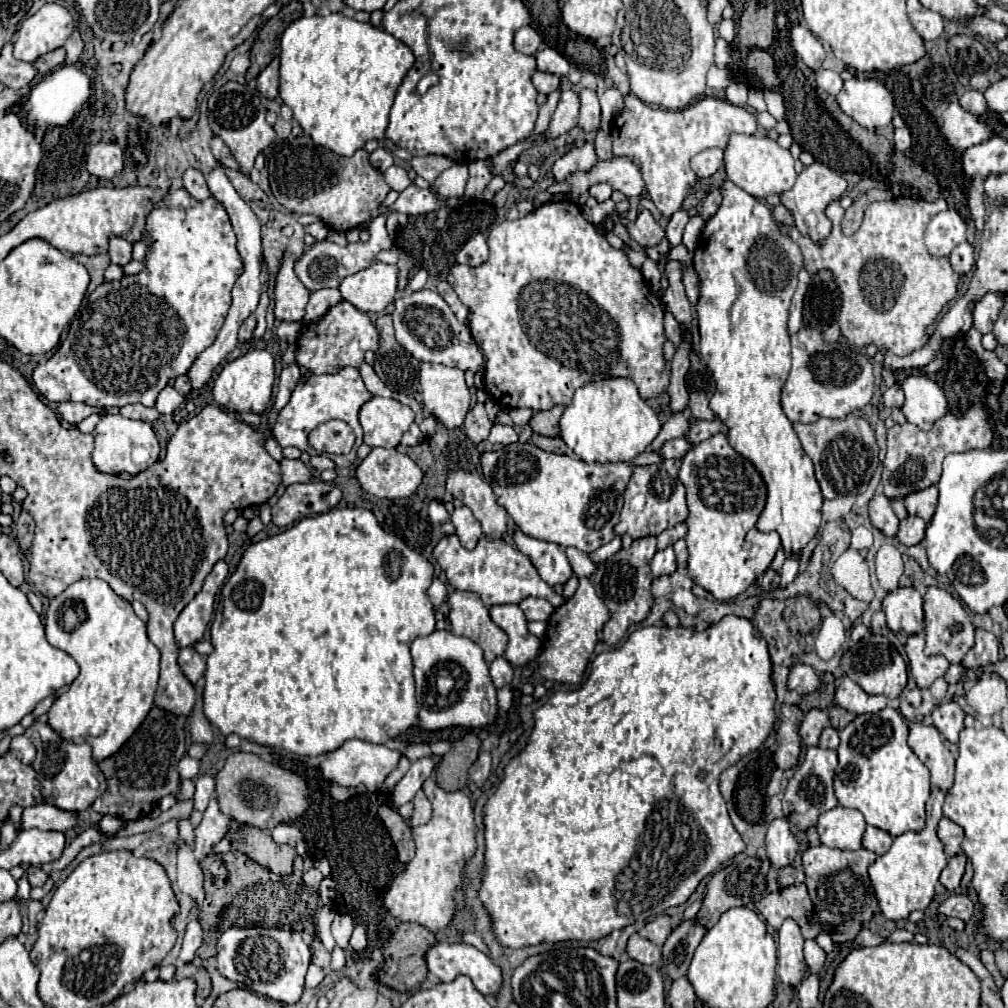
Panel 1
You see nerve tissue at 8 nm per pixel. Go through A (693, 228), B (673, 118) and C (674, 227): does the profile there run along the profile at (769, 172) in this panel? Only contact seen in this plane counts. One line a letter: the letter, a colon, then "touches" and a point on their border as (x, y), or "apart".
A: apart
B: touches (739, 133)
C: apart

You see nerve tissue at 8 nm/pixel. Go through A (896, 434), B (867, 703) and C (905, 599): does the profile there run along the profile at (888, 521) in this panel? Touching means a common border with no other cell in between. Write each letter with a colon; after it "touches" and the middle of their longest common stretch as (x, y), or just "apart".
A: touches (885, 494)
B: apart
C: apart

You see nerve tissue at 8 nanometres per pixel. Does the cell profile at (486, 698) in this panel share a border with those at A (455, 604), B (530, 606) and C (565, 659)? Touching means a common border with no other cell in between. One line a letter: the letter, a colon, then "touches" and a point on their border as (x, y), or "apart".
A: touches (474, 642)
B: apart
C: apart

